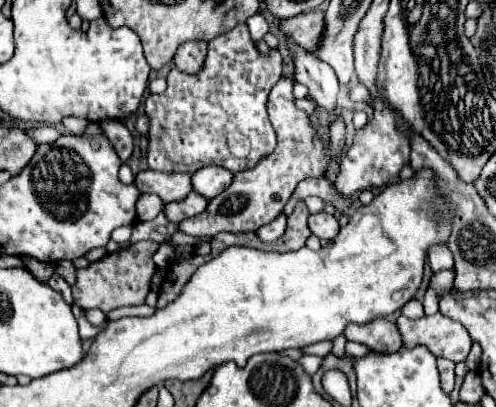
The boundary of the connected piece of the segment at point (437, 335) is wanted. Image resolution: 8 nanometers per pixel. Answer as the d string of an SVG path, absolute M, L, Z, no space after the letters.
M440 312L434 316L424 316L418 320L410 320L400 316L396 320L404 346L416 348L426 346L434 356L448 358L452 362L466 360L472 340L466 332L466 328Z

